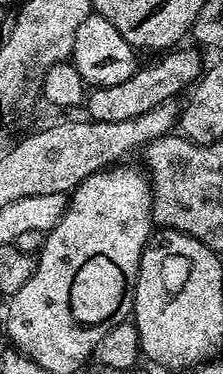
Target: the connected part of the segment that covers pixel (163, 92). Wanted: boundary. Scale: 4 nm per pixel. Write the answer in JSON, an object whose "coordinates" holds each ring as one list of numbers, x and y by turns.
{"coordinates":[[185,46,164,53,162,60,154,64,138,67,134,76,127,78,127,82,119,82,119,86,103,86,93,88,88,93,83,105,88,119,99,122,123,122,127,118,139,118,139,114,147,114,151,106,159,106,159,102,180,97,180,92,192,89,193,85,201,79,203,63,193,52,188,52]]}

